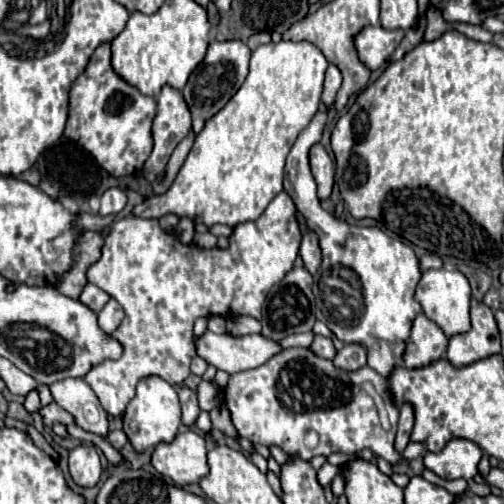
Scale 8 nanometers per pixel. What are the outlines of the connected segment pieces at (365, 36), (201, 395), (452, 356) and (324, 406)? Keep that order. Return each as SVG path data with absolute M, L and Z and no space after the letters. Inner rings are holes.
M366 26L356 36L356 50L360 60L370 68L378 70L394 48L404 38L404 30L384 30L382 26Z
M200 382L198 388L196 388L196 394L198 394L198 404L200 404L200 410L206 410L210 412L212 408L216 408L220 402L222 402L222 396L218 394L218 390L214 388L212 382Z
M482 302L472 304L470 322L472 326L468 332L452 336L448 342L446 360L456 368L500 354L500 336L492 310Z
M286 348L266 364L230 376L224 400L238 434L250 442L276 444L284 452L298 452L304 460L318 454L356 454L370 448L390 464L402 462L402 454L394 448L400 406L388 382L368 366L346 372L338 370L332 360L316 356L310 348ZM308 432L318 434L316 448L306 446L304 438Z

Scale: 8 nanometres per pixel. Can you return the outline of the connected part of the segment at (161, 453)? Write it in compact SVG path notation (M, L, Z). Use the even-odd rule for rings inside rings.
M188 430L178 434L170 444L158 444L152 454L152 466L178 486L200 482L208 474L204 436Z

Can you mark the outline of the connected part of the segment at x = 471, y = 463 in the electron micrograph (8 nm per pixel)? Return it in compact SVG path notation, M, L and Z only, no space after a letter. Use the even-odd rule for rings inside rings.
M454 438L438 454L426 452L422 460L424 460L424 466L434 474L438 474L440 478L472 480L478 474L480 458L482 458L480 446L464 438Z

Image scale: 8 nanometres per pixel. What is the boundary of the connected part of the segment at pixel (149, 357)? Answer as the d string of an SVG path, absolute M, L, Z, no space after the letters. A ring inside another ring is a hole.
M280 192L262 212L258 220L238 224L230 236L226 250L212 248L204 250L196 244L188 246L178 240L176 234L168 234L158 226L158 220L146 220L138 216L126 216L110 226L110 234L104 236L102 256L94 262L86 276L88 282L102 288L106 294L116 298L126 312L126 318L116 328L114 338L122 342L124 354L120 360L110 360L92 368L84 380L94 388L102 408L112 416L122 416L126 404L134 398L136 382L144 376L162 376L172 386L178 386L178 356L190 356L190 336L194 320L200 316L252 316L262 318L262 308L274 286L294 266L300 248L300 228L296 222L294 202L286 192Z

